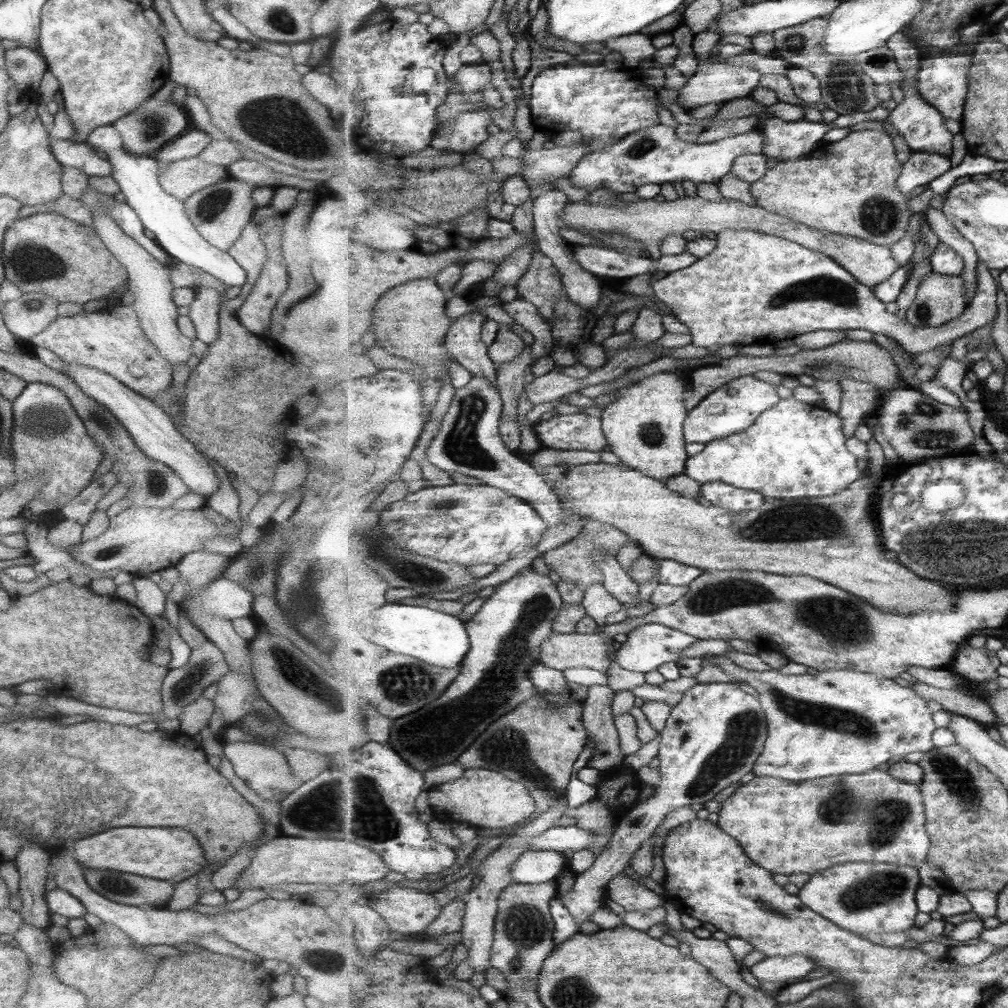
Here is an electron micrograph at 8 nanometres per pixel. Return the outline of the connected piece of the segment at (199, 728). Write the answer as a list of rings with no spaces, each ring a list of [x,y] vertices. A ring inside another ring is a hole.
[[[203,697],[198,701],[183,706],[182,712],[176,718],[178,730],[188,736],[203,732],[214,711],[215,704],[213,700]]]

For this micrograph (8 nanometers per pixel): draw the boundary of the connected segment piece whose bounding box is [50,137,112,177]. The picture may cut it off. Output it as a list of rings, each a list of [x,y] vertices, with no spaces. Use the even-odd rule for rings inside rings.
[[[50,137],[50,151],[63,167],[79,168],[82,172],[92,176],[111,176],[110,161],[100,158],[85,142],[68,142],[68,140]]]

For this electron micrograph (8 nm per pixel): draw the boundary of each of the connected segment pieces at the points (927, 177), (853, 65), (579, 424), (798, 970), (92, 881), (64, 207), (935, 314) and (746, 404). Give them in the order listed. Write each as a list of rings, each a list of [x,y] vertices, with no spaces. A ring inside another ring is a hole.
[[[912,152],[910,159],[905,163],[903,176],[899,180],[899,189],[908,193],[931,184],[944,173],[954,168],[952,157],[938,153]]]
[[[816,18],[800,26],[783,28],[775,33],[780,56],[792,65],[810,70],[823,87],[823,104],[840,112],[840,115],[868,113],[879,108],[883,102],[878,98],[878,84],[860,67],[859,57],[847,58],[827,53],[827,34],[831,21],[829,18]]]
[[[584,412],[556,414],[552,420],[536,423],[534,430],[543,448],[603,452],[610,443],[604,432],[602,417]]]
[[[805,954],[794,956],[766,957],[750,968],[752,973],[762,982],[785,984],[795,978],[804,978],[816,970],[817,962]]]
[[[80,865],[90,888],[117,903],[132,906],[155,904],[162,908],[172,898],[174,886],[170,885],[170,881]]]
[[[63,194],[56,203],[40,206],[22,206],[18,212],[17,220],[35,216],[39,213],[58,213],[82,226],[87,226],[88,228],[95,226],[94,218],[92,218],[92,213],[88,212],[88,208],[82,202],[73,200],[67,194]]]
[[[934,271],[922,283],[907,319],[919,327],[941,327],[967,310],[967,282],[961,275]]]
[[[746,375],[737,378],[722,386],[706,397],[690,416],[685,424],[685,433],[688,444],[701,442],[707,445],[709,442],[746,432],[764,412],[774,408],[782,402],[782,396],[778,392],[778,386],[771,382],[764,382],[754,375]]]

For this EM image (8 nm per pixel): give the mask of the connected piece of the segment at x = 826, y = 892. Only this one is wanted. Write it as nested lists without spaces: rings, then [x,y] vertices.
[[[852,862],[813,875],[799,895],[810,908],[860,936],[906,932],[916,926],[921,911],[917,892],[922,882],[921,871],[914,866]]]

